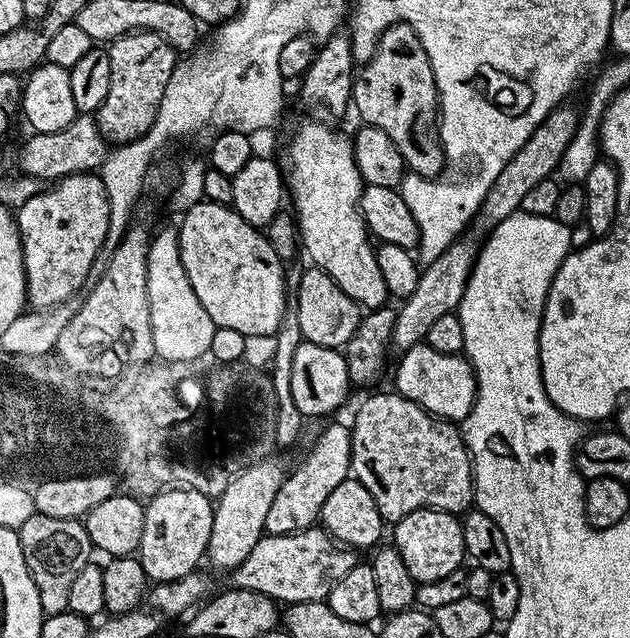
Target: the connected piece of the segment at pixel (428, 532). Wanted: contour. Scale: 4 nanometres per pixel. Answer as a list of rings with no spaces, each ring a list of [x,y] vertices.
[[[422,508],[394,521],[393,528],[395,549],[401,554],[409,574],[413,574],[413,578],[419,584],[437,582],[437,578],[445,578],[445,574],[453,574],[453,570],[464,567],[465,538],[458,515],[438,512],[435,508]]]

